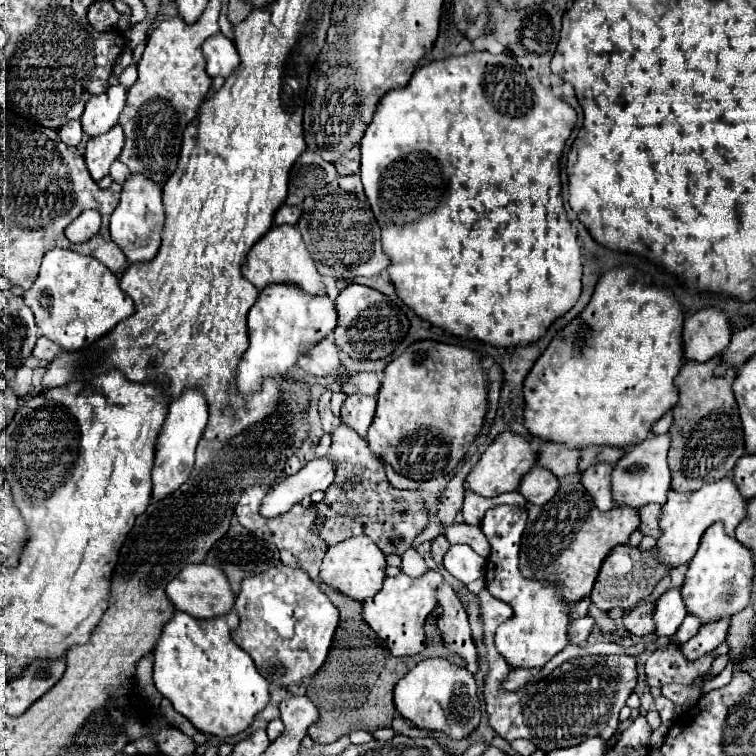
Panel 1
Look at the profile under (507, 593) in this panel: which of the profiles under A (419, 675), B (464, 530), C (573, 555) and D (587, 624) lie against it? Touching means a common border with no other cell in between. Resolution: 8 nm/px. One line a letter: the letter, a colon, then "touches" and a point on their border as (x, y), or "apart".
A: apart
B: touches (487, 540)
C: touches (535, 579)
D: touches (567, 632)

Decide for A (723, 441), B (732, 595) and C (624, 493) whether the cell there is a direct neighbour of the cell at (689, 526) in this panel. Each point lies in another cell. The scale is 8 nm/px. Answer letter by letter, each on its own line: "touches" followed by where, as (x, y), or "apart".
A: touches (700, 487)
B: touches (703, 534)
C: touches (666, 497)

